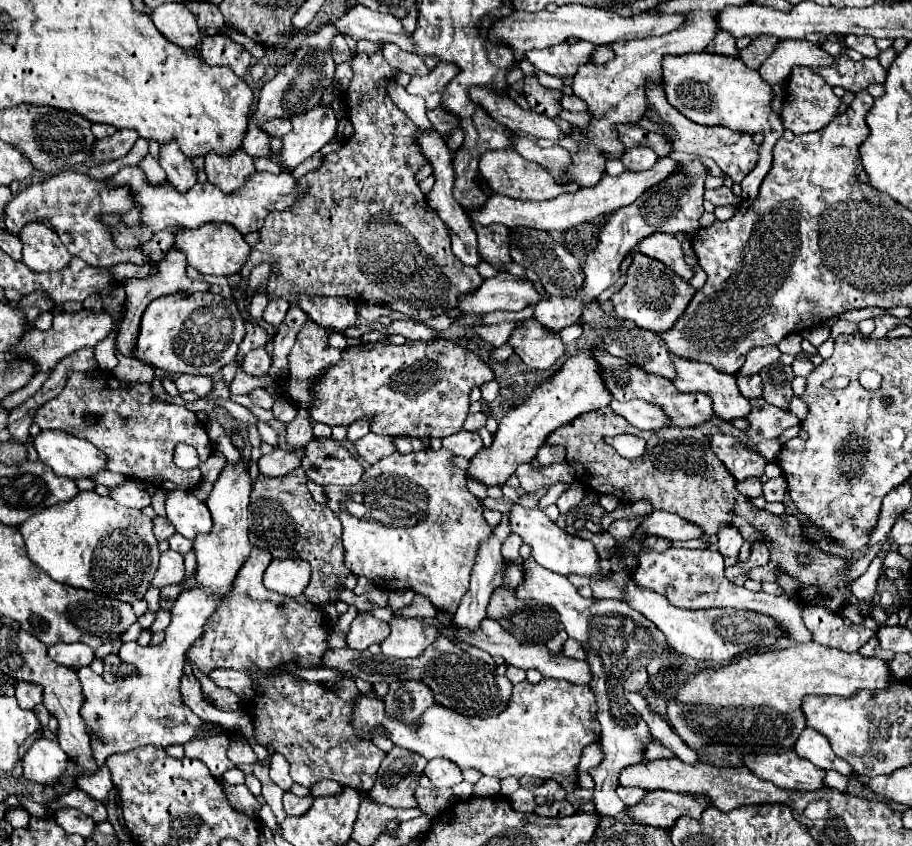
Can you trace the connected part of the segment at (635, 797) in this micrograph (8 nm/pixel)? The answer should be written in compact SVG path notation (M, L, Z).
M620 786L618 796L624 800L626 806L634 806L646 796L646 790L644 788L624 788L624 786Z

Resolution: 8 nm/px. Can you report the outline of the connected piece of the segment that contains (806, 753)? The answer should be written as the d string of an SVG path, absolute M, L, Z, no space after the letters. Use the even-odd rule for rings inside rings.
M806 728L800 734L794 750L796 750L796 754L800 758L810 760L814 766L818 766L822 770L836 770L836 772L840 772L844 776L850 776L852 774L850 764L846 760L838 758L832 752L832 748L828 744L828 738L824 734L820 734L820 732L812 730L812 728Z

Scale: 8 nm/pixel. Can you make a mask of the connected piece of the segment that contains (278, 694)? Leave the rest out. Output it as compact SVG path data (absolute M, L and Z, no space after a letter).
M252 548L250 558L240 568L234 588L230 596L220 604L220 608L212 614L212 618L204 626L204 636L190 648L186 654L188 660L196 664L196 668L204 674L210 674L216 668L230 668L230 670L242 670L246 672L254 686L254 698L248 704L248 714L254 722L254 732L258 742L264 746L272 746L276 752L280 752L290 762L290 776L296 784L304 784L306 788L312 788L314 784L322 780L336 780L344 786L360 788L368 792L374 786L376 772L380 768L382 758L386 756L384 750L374 746L370 740L362 740L356 736L354 726L350 724L350 712L354 702L342 700L328 684L322 682L308 682L294 672L282 670L284 664L294 662L298 668L316 668L322 662L322 656L328 646L328 634L332 626L326 622L324 612L318 610L314 604L310 604L306 598L290 598L290 596L278 596L276 592L270 592L262 584L262 574L268 568L272 556L260 548Z

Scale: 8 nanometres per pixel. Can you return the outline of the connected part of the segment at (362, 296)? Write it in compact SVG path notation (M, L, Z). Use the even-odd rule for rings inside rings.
M376 52L376 54L358 54L352 62L350 62L352 70L354 70L354 78L350 82L350 88L346 92L346 104L348 104L348 118L350 122L354 124L354 136L334 154L328 154L324 156L320 168L308 172L304 178L300 178L300 182L308 188L308 194L304 198L300 198L296 202L296 206L292 210L286 210L286 212L270 212L270 216L266 218L264 226L260 228L260 242L256 246L252 246L252 254L250 254L250 260L244 264L240 276L244 282L248 282L248 276L252 272L252 268L256 264L262 264L262 262L268 262L272 266L272 272L268 276L268 284L266 284L266 292L268 296L282 296L286 298L290 304L298 304L298 296L300 294L306 294L306 296L344 296L344 298L350 298L354 302L372 302L372 304L384 304L396 312L402 312L406 316L416 316L420 320L426 320L430 316L440 316L444 314L448 308L456 308L456 298L462 294L462 292L472 292L476 290L480 284L482 284L482 278L480 274L476 272L474 266L466 266L462 264L454 254L452 254L452 248L450 248L450 232L446 228L446 224L436 216L436 212L426 204L426 196L420 192L416 180L414 180L414 174L418 172L418 168L422 164L426 164L426 158L420 154L418 150L418 144L416 144L416 134L418 134L418 128L416 124L398 108L392 104L390 96L386 94L386 84L388 80L392 80L396 76L396 70L392 70L386 60L382 58L382 52Z

